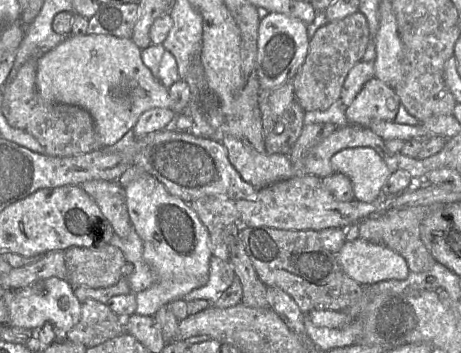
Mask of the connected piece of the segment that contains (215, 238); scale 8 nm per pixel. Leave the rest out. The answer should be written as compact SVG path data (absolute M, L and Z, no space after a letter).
M205 196L192 201L190 207L209 232L212 254L229 262L229 252L222 233L227 225L240 223L236 202L219 196Z

